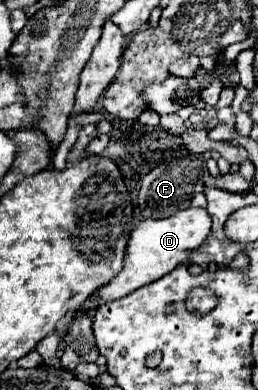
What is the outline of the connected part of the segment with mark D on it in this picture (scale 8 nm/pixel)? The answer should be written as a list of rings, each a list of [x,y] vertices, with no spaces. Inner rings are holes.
[[[190,206],[164,220],[142,220],[130,234],[124,268],[112,282],[108,282],[106,286],[102,286],[98,290],[100,298],[104,298],[104,300],[124,298],[124,296],[132,294],[134,290],[156,282],[158,278],[172,272],[176,266],[188,262],[190,254],[198,246],[202,246],[202,242],[206,240],[208,234],[210,234],[210,216],[204,208]]]

